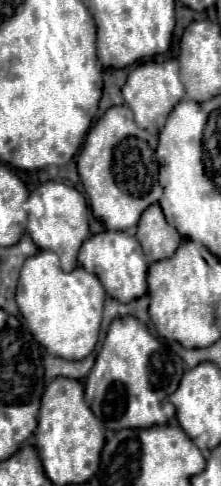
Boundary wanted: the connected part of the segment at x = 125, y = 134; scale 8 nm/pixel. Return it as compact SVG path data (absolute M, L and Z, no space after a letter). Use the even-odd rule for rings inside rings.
M126 105L110 107L97 122L93 124L77 157L79 174L78 191L86 195L87 203L98 221L104 223L110 231L128 231L136 227L140 215L150 205L158 203L162 197L162 187L158 183L158 161L152 147L146 141L148 133L134 125L134 117Z

